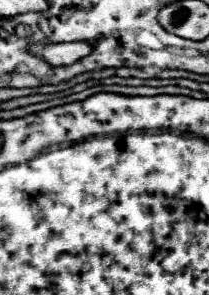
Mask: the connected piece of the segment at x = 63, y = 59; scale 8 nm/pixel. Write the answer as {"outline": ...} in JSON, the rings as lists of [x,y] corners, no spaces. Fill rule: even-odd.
{"outline":[[[73,41],[73,43],[57,43],[53,47],[45,47],[43,59],[53,65],[71,65],[83,57],[93,53],[91,41]]]}

